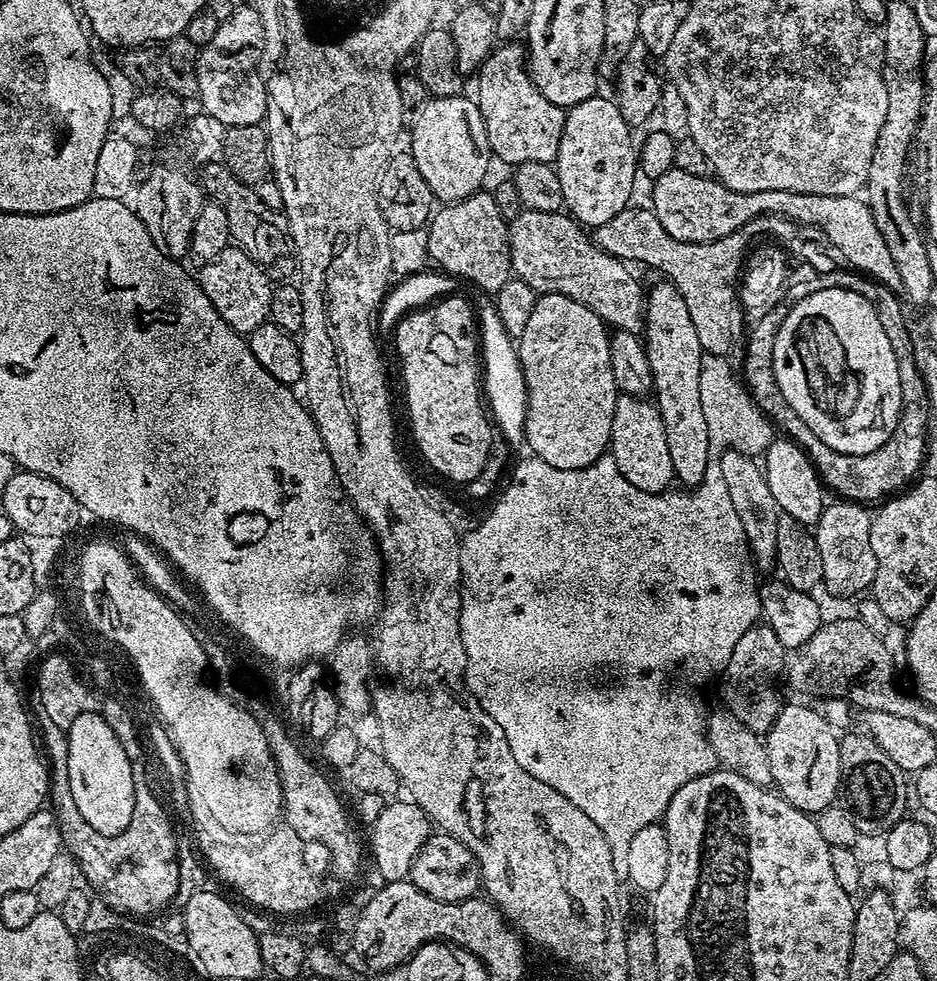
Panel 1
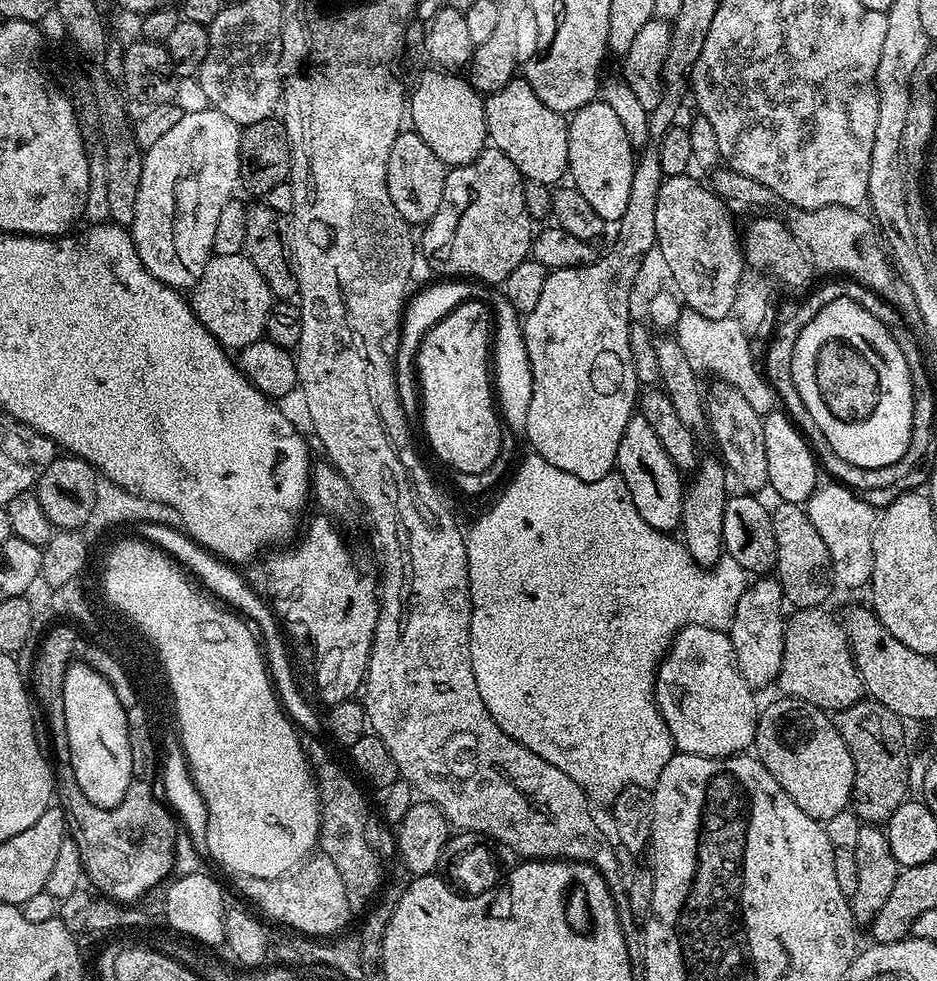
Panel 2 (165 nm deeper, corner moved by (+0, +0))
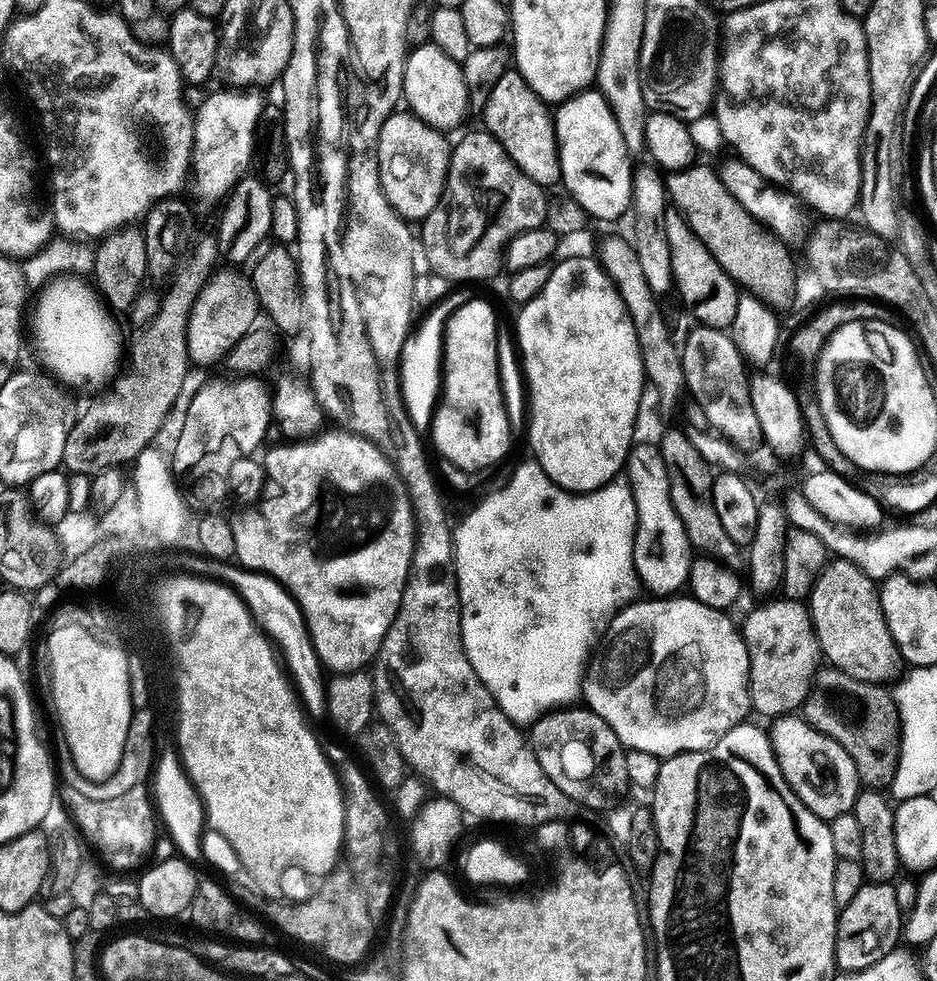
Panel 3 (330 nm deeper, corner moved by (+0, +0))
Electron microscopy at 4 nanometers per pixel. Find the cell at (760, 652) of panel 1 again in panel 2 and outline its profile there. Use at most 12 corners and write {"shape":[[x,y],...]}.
{"shape":[[756,578],[727,634],[742,678],[771,685],[782,666],[786,601]]}

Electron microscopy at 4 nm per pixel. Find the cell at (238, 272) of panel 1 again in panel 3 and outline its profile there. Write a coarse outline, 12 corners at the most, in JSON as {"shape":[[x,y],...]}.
{"shape":[[216,270],[196,295],[186,342],[216,364],[258,317],[240,270]]}

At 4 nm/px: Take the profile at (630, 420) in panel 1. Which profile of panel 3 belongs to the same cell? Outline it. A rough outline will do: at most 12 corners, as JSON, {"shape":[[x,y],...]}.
{"shape":[[633,443],[640,583],[664,598],[687,585],[694,549],[655,444]]}

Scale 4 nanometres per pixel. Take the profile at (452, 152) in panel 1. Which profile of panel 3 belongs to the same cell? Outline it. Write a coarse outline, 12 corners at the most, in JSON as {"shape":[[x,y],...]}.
{"shape":[[438,45],[407,53],[407,107],[432,128],[470,112],[464,69]]}

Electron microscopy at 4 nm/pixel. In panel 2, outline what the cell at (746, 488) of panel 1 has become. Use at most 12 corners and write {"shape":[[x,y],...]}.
{"shape":[[737,388],[706,392],[711,439],[749,493],[768,483],[768,433]]}

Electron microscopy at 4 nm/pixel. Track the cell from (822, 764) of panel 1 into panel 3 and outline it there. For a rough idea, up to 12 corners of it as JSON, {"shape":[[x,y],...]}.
{"shape":[[800,714],[771,724],[784,780],[819,820],[862,785],[843,746]]}

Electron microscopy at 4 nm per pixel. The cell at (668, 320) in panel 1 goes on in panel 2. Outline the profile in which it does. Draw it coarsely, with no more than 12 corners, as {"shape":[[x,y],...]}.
{"shape":[[704,458],[684,493],[679,531],[702,568],[725,555],[730,476]]}

